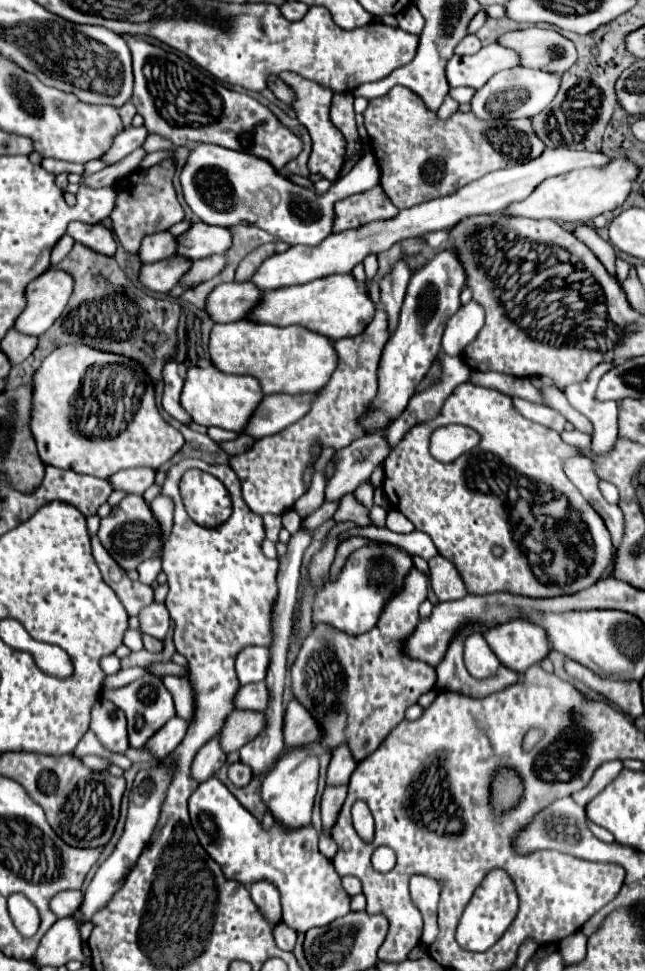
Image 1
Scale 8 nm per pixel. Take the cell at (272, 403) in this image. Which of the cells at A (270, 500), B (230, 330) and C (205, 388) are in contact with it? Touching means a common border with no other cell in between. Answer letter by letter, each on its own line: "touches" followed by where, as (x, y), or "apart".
A: touches (288, 425)
B: touches (289, 394)
C: touches (252, 413)

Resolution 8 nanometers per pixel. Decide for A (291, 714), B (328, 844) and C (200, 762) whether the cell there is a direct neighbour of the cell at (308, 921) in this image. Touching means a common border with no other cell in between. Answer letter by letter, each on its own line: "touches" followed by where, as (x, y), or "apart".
A: apart
B: touches (320, 851)
C: touches (207, 779)

